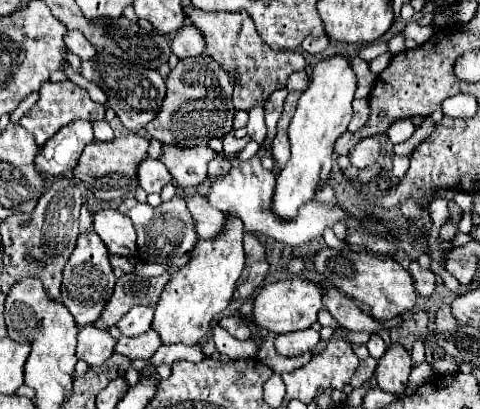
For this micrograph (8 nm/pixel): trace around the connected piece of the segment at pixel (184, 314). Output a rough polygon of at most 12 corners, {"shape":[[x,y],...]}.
{"shape":[[244,225],[198,239],[162,289],[152,329],[200,343],[244,269]]}

